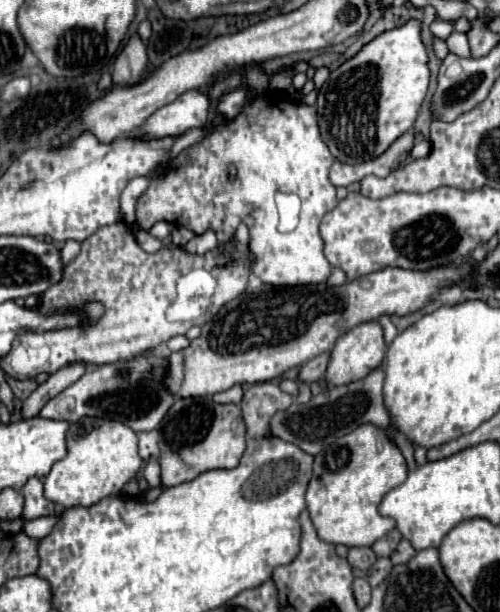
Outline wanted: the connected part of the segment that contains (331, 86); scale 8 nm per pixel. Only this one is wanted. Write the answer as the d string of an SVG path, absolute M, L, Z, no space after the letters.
M410 19L402 27L396 27L392 31L384 31L378 37L374 37L370 43L366 43L352 59L342 63L336 71L330 73L328 81L318 91L318 125L322 141L328 145L330 153L340 163L366 163L374 157L382 155L400 135L410 131L414 127L418 109L426 97L430 81L430 69L428 69L428 51L422 43L422 21Z

